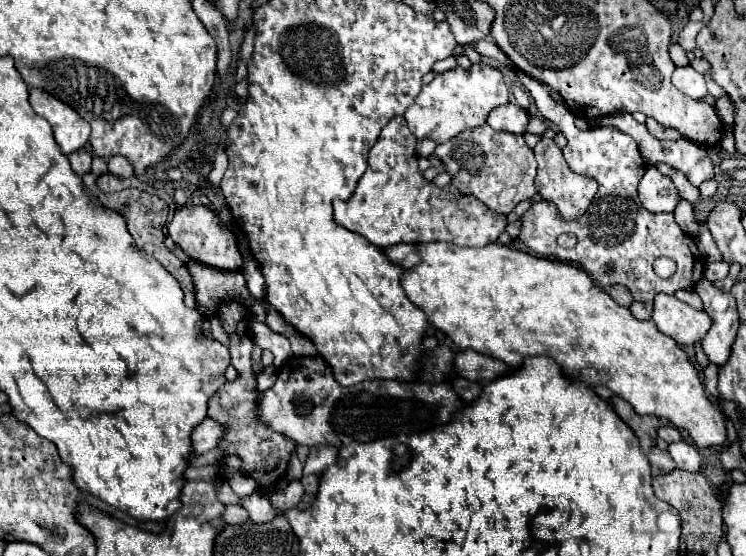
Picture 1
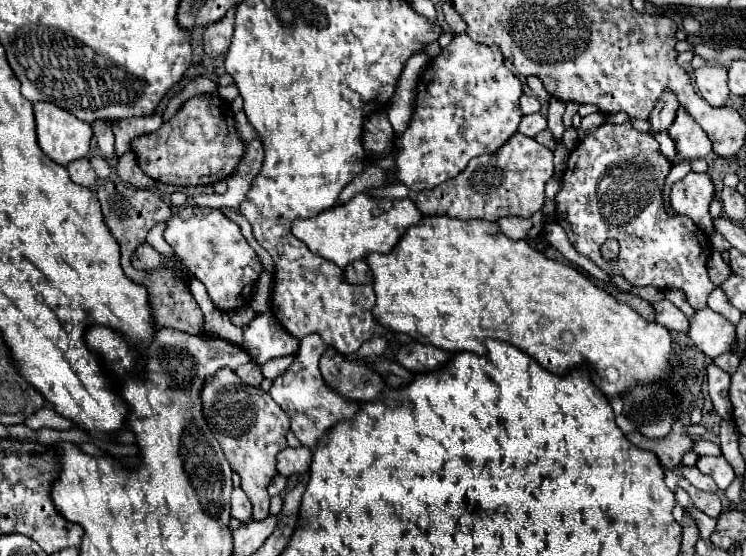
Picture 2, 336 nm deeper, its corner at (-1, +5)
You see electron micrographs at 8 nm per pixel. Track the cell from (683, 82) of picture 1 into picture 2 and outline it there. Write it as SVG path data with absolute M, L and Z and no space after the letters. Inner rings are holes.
M704 65L696 69L696 87L710 105L714 107L726 105L730 95L728 83L726 83L726 67Z

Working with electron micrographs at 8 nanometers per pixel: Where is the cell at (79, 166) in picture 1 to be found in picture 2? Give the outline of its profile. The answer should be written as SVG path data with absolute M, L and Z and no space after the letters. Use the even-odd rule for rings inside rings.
M88 157L78 159L78 161L72 161L70 165L66 165L66 169L68 169L68 173L70 173L70 177L72 177L72 181L74 181L74 183L84 185L84 187L90 187L90 189L92 189L92 187L96 187L98 177L96 177L94 169L90 167Z

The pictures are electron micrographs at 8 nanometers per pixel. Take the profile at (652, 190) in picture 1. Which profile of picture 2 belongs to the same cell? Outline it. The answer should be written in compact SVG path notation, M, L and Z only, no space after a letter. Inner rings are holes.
M692 171L672 185L670 205L678 215L690 217L706 235L710 235L714 231L712 217L708 213L712 197L714 197L714 185L708 173Z

